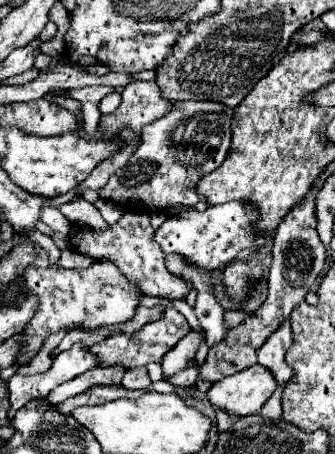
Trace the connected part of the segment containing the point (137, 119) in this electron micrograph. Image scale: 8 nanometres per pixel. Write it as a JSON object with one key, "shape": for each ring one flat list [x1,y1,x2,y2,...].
{"shape":[[135,81,123,89,121,107,113,114,104,115,99,123,99,132,105,139,113,139,121,129,141,129,149,121,165,117,175,101,165,99,157,81]]}

